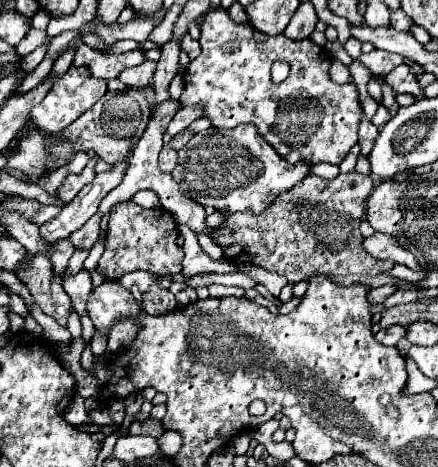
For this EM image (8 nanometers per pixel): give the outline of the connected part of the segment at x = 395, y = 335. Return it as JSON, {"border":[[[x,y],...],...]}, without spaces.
{"border":[[[389,327],[389,329],[381,329],[375,339],[381,343],[381,345],[389,345],[389,347],[395,347],[403,337],[405,337],[405,327]]]}

